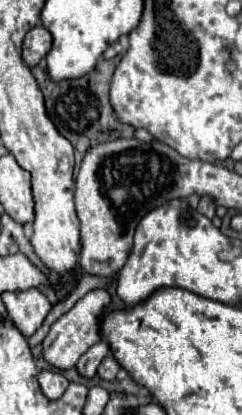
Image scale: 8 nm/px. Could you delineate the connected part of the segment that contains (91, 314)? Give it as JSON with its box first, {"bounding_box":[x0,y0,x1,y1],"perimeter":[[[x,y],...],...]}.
{"bounding_box":[43,288,111,370],"perimeter":[[[97,288],[87,292],[67,314],[63,314],[49,330],[49,334],[43,340],[43,358],[47,364],[51,364],[57,370],[71,370],[77,366],[79,358],[101,340],[99,334],[99,318],[105,312],[105,306],[111,302],[107,290]]]}

